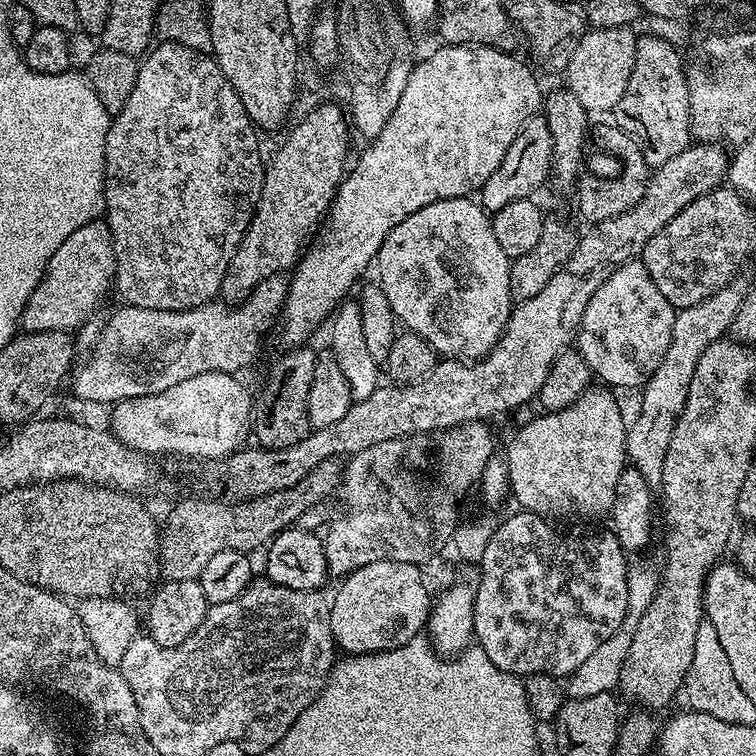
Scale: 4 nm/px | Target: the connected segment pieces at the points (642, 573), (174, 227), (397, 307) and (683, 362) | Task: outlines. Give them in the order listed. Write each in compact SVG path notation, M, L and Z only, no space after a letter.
M633 563L631 565L626 582L626 602L628 603L626 618L620 629L610 638L606 638L606 642L602 642L602 646L598 646L598 650L594 650L594 654L590 654L590 658L586 658L586 662L582 662L582 666L578 666L578 670L574 670L571 676L567 677L567 699L594 698L594 694L612 692L619 685L622 666L626 666L626 654L630 654L630 642L634 638L634 630L642 614L646 614L646 606L650 606L658 590L659 581L660 573L655 567L652 569L648 564Z
M160 42L139 61L138 78L134 82L134 90L130 90L130 98L126 98L126 106L122 106L122 110L111 117L104 151L103 215L106 217L114 242L116 259L114 292L121 296L124 304L133 304L146 310L181 312L203 304L211 304L220 296L226 266L230 266L230 258L234 250L238 250L250 226L262 190L266 160L265 157L260 157L260 140L256 135L258 129L246 114L246 106L242 106L242 98L238 98L234 86L230 86L226 74L222 74L222 70L209 53L192 50L190 46L182 46L178 42Z
M459 196L422 206L410 214L382 242L374 261L378 282L390 298L392 313L407 331L418 335L444 358L475 362L488 355L500 341L514 307L510 290L511 263L494 238L489 213L475 199Z
M733 282L727 288L720 288L710 298L706 298L694 306L679 309L670 334L670 346L666 346L666 358L662 358L662 362L658 362L658 370L654 370L654 374L639 393L639 396L641 395L640 416L634 417L633 420L631 417L628 424L628 459L631 467L636 468L638 474L642 474L642 478L646 478L648 487L653 490L659 489L662 482L662 466L666 462L666 449L670 447L674 426L686 406L686 394L690 390L690 378L694 378L698 368L698 358L702 358L705 350L731 329L732 319L734 314L738 314L738 306L742 306L745 291L745 285L742 286L740 282Z

